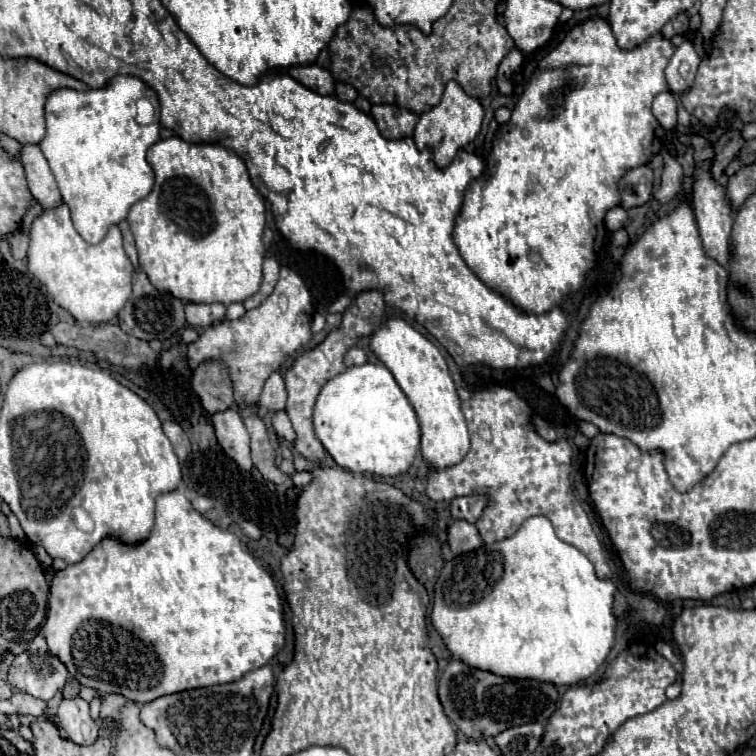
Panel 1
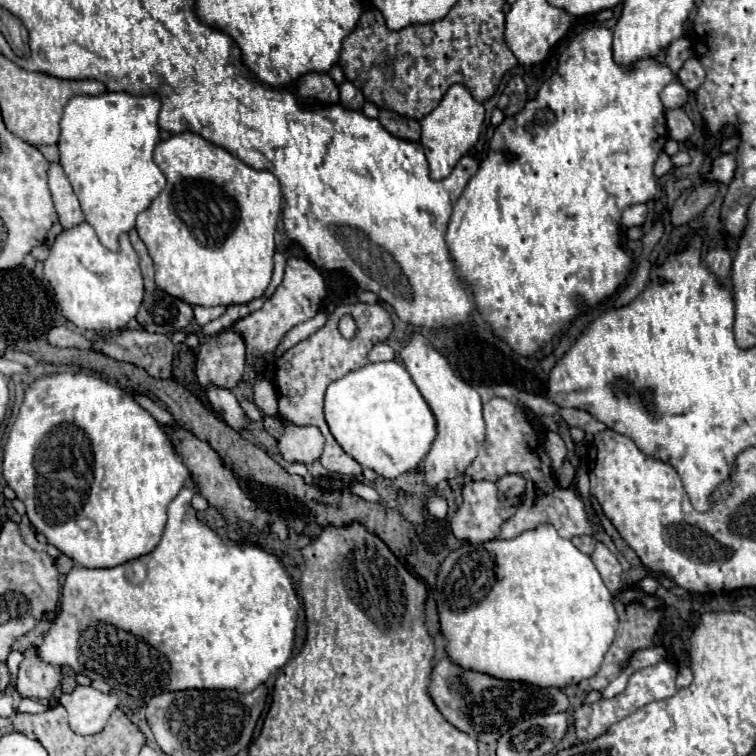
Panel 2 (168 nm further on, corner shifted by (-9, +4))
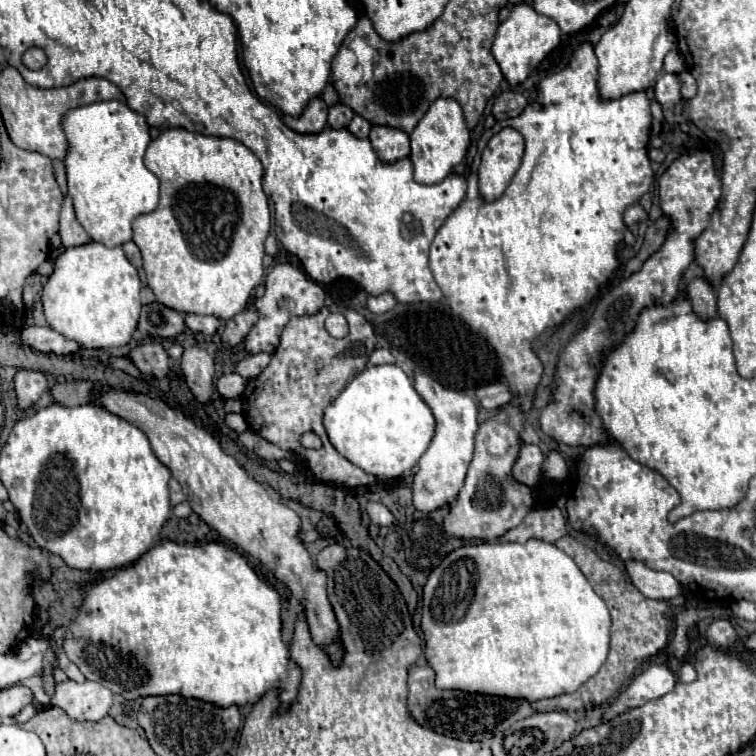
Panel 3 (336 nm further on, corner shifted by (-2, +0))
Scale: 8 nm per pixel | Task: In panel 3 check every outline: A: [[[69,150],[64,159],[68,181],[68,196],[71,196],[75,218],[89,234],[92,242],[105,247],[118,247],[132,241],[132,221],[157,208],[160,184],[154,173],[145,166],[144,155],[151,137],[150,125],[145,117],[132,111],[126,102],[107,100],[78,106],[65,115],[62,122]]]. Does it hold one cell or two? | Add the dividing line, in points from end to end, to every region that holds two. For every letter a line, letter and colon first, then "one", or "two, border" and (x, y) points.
A: one

